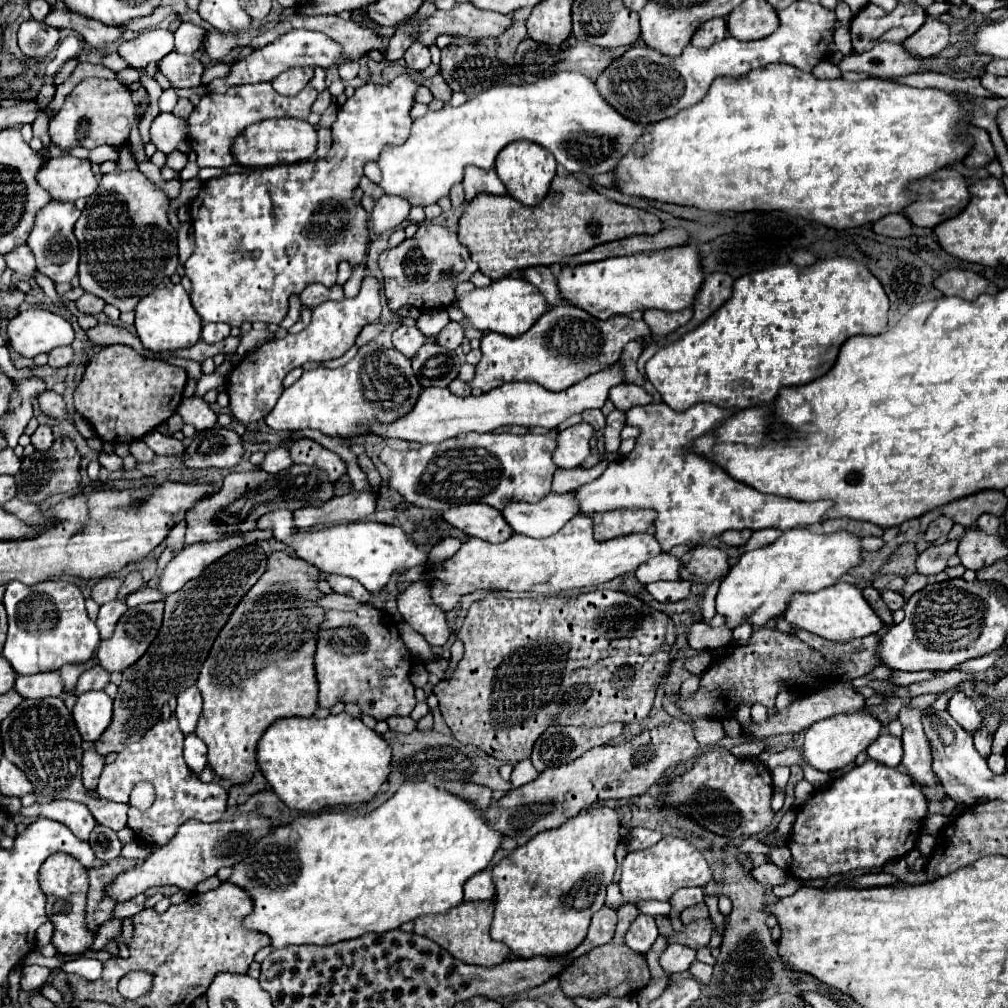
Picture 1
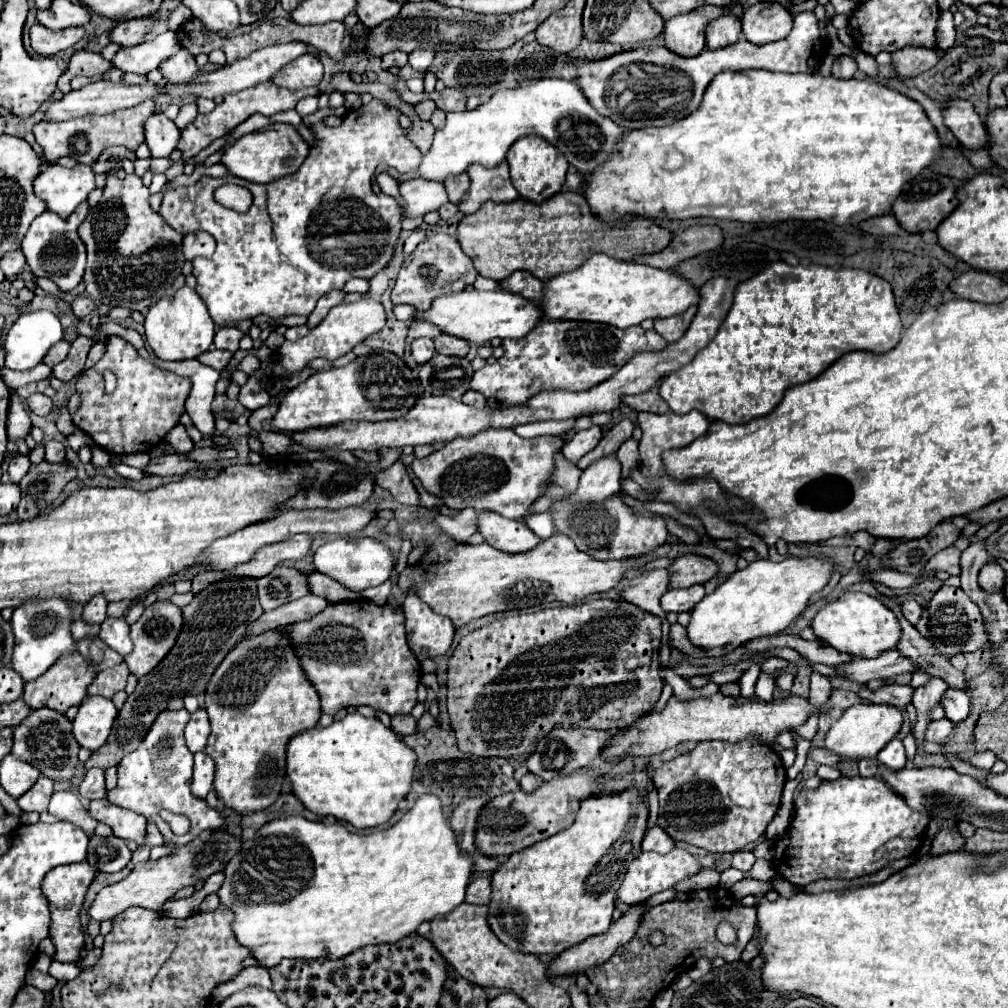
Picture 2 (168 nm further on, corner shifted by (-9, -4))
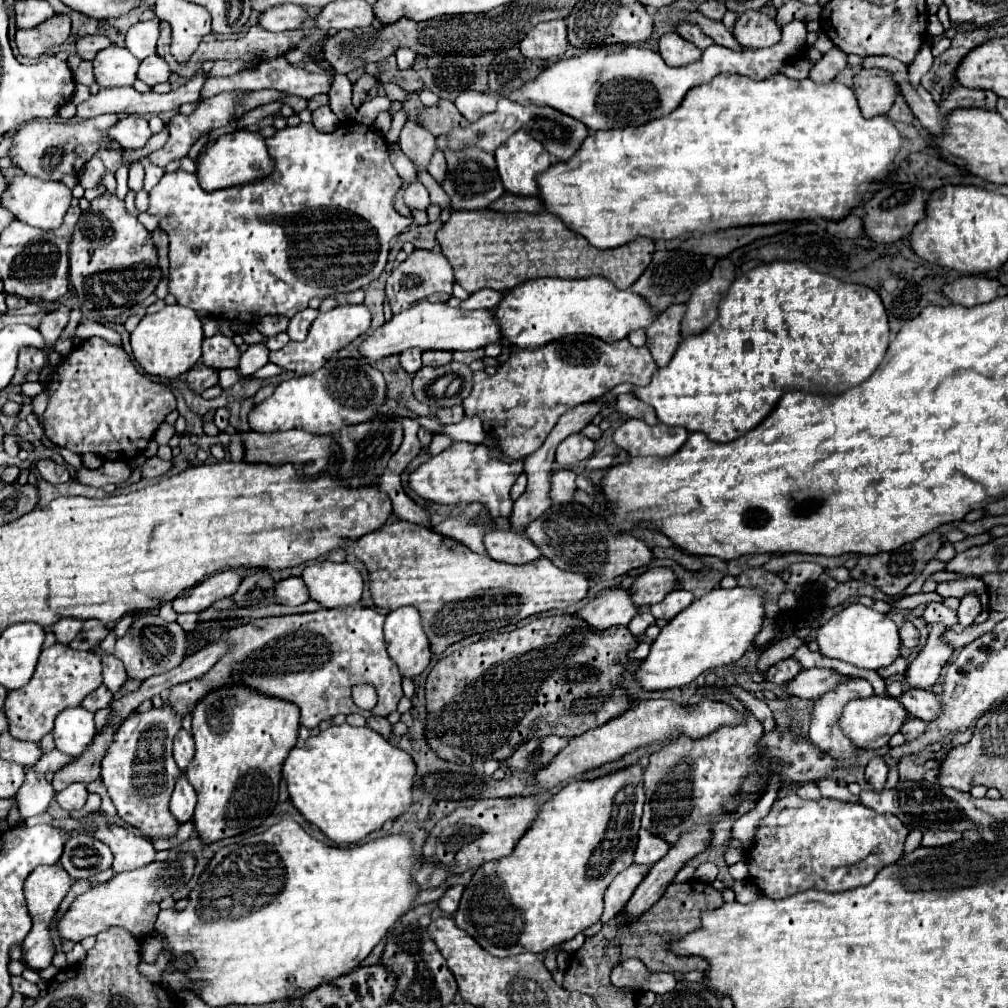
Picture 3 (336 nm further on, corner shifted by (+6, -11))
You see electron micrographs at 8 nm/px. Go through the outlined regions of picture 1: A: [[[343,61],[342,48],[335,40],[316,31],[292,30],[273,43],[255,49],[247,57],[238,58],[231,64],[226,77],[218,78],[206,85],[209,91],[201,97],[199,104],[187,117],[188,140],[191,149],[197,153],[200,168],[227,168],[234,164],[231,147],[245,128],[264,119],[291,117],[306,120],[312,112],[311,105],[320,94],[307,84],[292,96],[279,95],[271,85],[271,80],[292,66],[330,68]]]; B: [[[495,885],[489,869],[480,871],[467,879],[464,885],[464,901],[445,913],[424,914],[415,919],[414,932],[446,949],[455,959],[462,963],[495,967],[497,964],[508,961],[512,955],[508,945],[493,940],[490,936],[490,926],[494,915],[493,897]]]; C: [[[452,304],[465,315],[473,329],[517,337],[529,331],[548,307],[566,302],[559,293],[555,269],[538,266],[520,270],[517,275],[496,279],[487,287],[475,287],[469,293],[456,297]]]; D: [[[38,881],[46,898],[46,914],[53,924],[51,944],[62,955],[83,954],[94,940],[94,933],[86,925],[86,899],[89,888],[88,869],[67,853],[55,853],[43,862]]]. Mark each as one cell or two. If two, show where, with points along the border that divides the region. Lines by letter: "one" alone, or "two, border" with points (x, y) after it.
A: two, border (269, 82), (260, 81), (238, 84), (231, 86), (221, 93), (209, 92)
B: two, border (492, 900), (478, 900), (464, 901)
C: two, border (517, 274), (534, 286), (549, 306)
D: one

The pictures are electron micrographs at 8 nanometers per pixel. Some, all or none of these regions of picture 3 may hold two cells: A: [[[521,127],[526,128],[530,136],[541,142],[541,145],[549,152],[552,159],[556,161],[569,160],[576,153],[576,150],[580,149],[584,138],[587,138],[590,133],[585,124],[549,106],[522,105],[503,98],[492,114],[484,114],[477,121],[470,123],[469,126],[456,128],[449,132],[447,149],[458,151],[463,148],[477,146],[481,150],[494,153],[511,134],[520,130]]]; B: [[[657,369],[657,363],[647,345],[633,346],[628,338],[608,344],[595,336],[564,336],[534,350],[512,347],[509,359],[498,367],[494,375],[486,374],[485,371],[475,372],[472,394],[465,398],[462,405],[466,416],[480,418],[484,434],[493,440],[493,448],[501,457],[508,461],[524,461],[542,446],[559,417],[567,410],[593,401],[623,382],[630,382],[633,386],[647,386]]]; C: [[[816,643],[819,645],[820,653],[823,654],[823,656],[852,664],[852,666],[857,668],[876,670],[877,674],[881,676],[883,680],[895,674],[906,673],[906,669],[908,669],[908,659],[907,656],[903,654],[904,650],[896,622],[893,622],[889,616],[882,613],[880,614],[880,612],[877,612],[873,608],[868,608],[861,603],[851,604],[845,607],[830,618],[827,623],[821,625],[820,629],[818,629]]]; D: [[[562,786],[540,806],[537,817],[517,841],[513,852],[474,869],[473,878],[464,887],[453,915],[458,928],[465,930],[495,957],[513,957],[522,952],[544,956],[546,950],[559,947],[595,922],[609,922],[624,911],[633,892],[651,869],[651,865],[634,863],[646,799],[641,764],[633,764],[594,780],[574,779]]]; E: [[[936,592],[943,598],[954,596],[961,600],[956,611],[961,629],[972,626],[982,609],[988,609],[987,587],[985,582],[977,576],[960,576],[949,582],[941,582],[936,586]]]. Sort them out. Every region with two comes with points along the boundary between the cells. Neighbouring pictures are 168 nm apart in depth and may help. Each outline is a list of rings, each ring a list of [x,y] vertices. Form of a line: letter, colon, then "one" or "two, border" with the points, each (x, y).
A: one
B: one
C: two, border (902, 654), (888, 665), (876, 670)
D: two, border (633, 863), (623, 869), (605, 890), (600, 920)
E: two, border (959, 598), (972, 592), (979, 599), (982, 608)

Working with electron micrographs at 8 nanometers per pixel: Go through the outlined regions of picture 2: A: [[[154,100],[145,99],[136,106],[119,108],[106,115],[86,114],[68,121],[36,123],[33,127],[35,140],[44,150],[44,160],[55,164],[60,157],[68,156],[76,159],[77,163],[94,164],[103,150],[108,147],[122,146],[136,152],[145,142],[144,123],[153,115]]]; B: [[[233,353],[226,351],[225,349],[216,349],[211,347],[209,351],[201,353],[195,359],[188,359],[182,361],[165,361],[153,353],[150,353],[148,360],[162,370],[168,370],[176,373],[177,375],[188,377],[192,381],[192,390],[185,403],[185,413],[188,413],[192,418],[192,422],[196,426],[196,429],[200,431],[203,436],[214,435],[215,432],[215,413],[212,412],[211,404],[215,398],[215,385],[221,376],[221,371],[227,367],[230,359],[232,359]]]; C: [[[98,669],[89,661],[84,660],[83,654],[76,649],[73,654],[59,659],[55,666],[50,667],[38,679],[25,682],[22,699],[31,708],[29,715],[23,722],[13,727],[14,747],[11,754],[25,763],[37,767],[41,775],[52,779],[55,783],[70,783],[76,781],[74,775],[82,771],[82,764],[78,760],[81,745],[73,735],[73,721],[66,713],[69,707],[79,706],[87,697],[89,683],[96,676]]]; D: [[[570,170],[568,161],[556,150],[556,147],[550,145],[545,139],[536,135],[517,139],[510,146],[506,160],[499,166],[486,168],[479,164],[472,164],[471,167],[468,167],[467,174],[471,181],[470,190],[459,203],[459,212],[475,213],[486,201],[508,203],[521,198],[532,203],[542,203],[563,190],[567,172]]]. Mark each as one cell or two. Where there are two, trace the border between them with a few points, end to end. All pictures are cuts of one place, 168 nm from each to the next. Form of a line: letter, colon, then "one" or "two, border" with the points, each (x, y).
A: one
B: two, border (196, 358), (203, 364), (220, 372)
C: two, border (31, 710), (36, 707), (48, 706), (63, 713)
D: two, border (506, 160), (510, 182), (519, 197)

